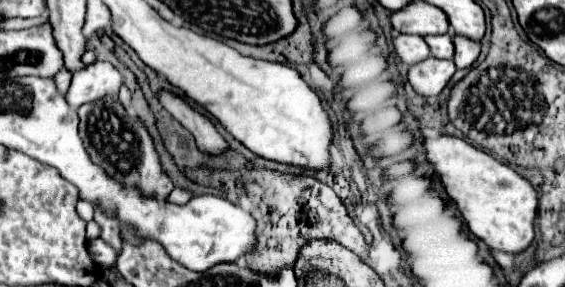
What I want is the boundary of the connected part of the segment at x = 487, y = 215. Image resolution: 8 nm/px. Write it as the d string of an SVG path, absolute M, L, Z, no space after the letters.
M440 135L434 139L424 137L422 143L434 175L442 181L450 201L456 201L456 209L466 227L478 235L478 239L490 249L502 249L506 253L520 253L532 243L538 199L536 189L524 177L464 139Z

